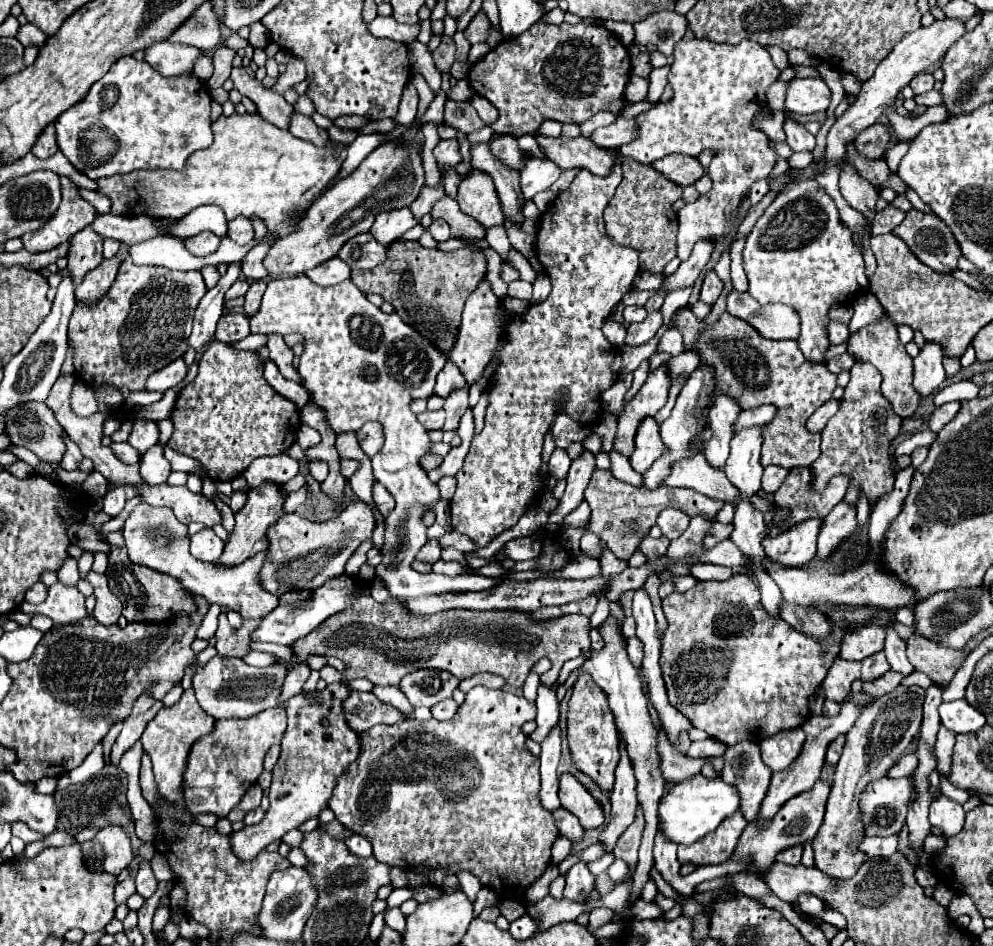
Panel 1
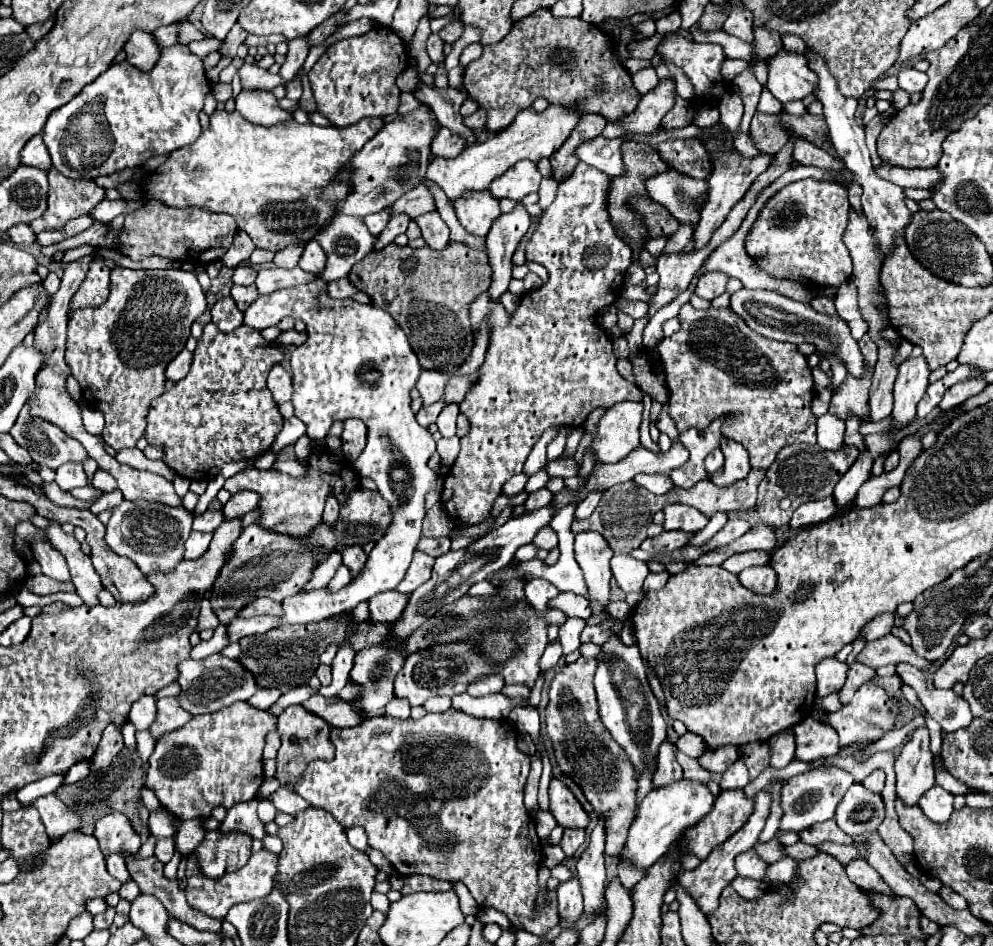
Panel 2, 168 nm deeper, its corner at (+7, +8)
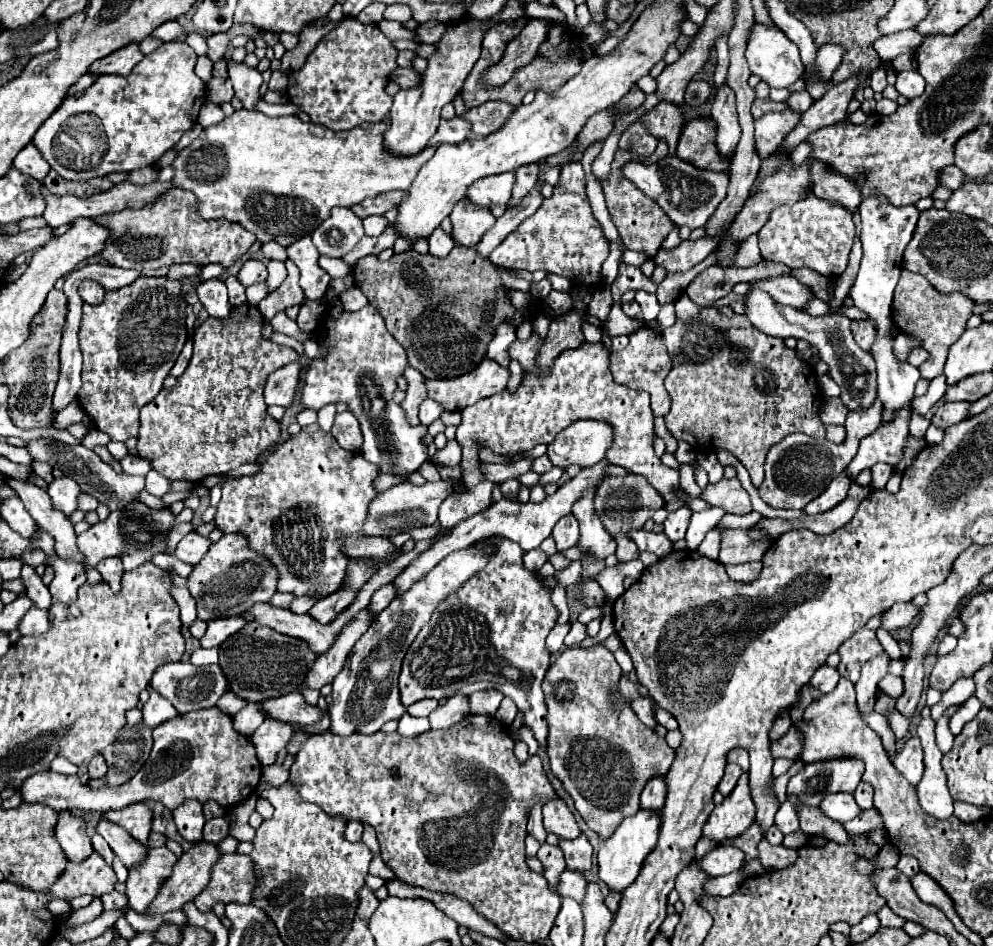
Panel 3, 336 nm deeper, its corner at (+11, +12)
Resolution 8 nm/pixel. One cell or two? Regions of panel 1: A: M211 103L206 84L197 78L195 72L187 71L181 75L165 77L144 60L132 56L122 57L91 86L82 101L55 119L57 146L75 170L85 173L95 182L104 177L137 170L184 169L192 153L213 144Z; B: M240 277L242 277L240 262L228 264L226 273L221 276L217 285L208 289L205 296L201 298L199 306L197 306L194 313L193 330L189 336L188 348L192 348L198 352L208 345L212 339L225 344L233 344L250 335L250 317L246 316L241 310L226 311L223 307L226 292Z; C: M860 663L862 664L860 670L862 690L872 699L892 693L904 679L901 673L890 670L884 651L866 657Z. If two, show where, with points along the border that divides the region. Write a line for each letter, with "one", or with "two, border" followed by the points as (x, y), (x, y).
A: one
B: two, border (225, 310), (216, 322), (214, 338)
C: two, border (890, 670), (873, 680), (862, 682)

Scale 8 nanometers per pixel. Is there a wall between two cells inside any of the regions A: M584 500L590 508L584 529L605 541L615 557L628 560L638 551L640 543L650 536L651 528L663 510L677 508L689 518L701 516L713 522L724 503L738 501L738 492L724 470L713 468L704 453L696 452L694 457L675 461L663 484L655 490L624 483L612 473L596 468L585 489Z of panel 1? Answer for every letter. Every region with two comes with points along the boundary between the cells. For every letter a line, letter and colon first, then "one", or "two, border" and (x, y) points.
A: two, border (663, 484), (666, 486), (692, 488), (710, 498), (716, 498), (724, 502)

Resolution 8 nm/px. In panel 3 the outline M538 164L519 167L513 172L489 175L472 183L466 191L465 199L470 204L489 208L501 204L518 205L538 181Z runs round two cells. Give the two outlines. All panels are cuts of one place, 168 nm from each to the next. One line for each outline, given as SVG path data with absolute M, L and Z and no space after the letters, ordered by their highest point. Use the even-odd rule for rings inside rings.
M530 163L530 165L519 167L518 170L513 171L515 175L515 183L512 190L512 198L507 206L518 205L522 198L529 193L532 187L536 186L538 181L538 164Z
M513 172L489 175L472 183L466 191L465 199L470 204L489 208L493 205L507 205L512 198L512 190L515 183Z

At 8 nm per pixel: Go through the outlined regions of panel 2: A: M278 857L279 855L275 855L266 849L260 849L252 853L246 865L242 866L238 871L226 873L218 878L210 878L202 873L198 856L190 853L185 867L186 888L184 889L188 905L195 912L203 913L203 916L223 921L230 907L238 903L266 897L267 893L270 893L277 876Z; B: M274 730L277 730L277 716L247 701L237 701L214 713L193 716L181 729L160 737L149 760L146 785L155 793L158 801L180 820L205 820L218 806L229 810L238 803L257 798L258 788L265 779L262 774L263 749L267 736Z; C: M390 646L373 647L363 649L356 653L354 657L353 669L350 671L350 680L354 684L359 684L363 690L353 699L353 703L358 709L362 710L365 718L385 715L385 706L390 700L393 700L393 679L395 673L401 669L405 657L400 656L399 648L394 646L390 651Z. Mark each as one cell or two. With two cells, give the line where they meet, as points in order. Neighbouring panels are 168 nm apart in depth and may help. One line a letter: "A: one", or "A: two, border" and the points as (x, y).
A: one
B: one
C: one

